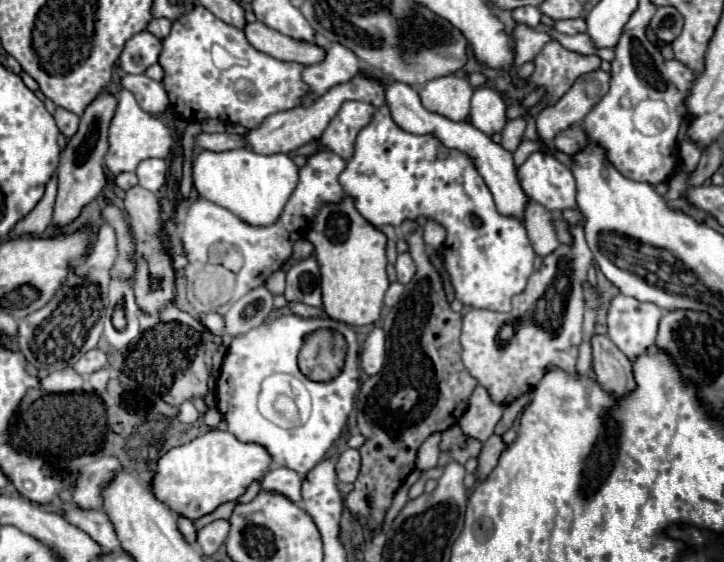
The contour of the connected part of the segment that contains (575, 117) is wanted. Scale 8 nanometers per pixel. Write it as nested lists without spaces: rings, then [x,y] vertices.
[[[598,69],[582,75],[556,105],[546,107],[538,113],[536,125],[540,139],[550,143],[566,127],[580,123],[592,111],[592,107],[608,93],[608,89],[610,73]]]

